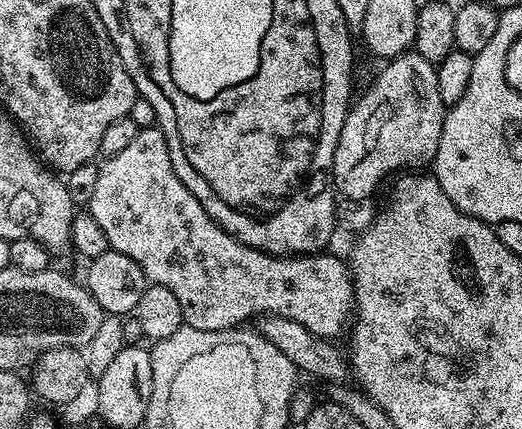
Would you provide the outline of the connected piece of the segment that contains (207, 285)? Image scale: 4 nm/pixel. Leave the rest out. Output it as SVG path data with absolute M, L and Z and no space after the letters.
M156 126L153 128L139 128L136 138L123 152L105 157L98 164L98 173L100 174L100 179L96 182L96 190L92 193L92 202L88 206L90 216L96 218L96 222L104 229L104 234L108 234L108 242L113 251L120 254L128 254L128 258L132 258L132 262L136 262L140 266L140 270L144 270L144 274L150 284L168 286L168 290L172 290L172 294L176 294L176 298L180 302L180 310L182 311L182 323L185 327L195 328L196 330L237 328L250 322L246 320L252 319L251 321L253 321L255 318L261 318L269 314L280 318L292 318L292 322L300 322L300 326L308 326L308 330L312 330L312 334L322 336L328 341L333 341L335 338L338 338L334 336L340 335L342 331L343 335L347 331L354 312L354 280L350 276L347 261L343 257L341 260L338 256L326 256L327 254L272 256L269 252L261 252L244 242L240 242L235 236L229 236L207 214L204 206L200 206L200 202L196 202L196 196L190 193L188 186L184 186L184 182L180 182L180 178L176 178L176 170L172 170L172 158L168 154L168 142L164 138L162 131Z

